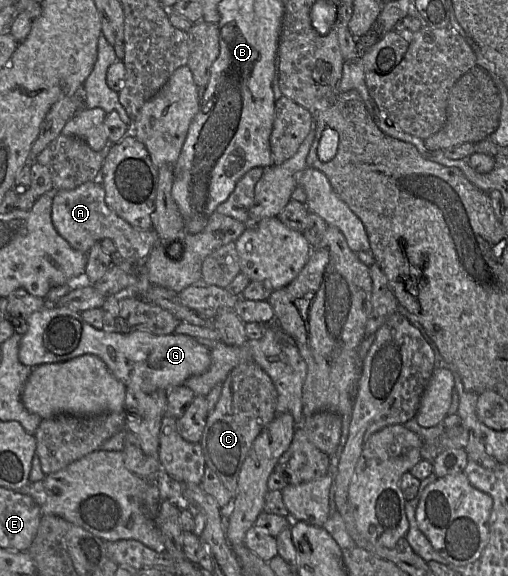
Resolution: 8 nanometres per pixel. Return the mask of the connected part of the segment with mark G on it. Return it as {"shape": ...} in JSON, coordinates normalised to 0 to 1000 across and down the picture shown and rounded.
{"shape":[[[108,528],[63,543],[53,561],[55,573],[41,585],[35,618],[43,632],[63,639],[181,615],[195,620],[246,672],[299,682],[358,668],[370,656],[406,646],[415,632],[411,606],[378,583],[195,573],[175,564],[157,543]]]}

